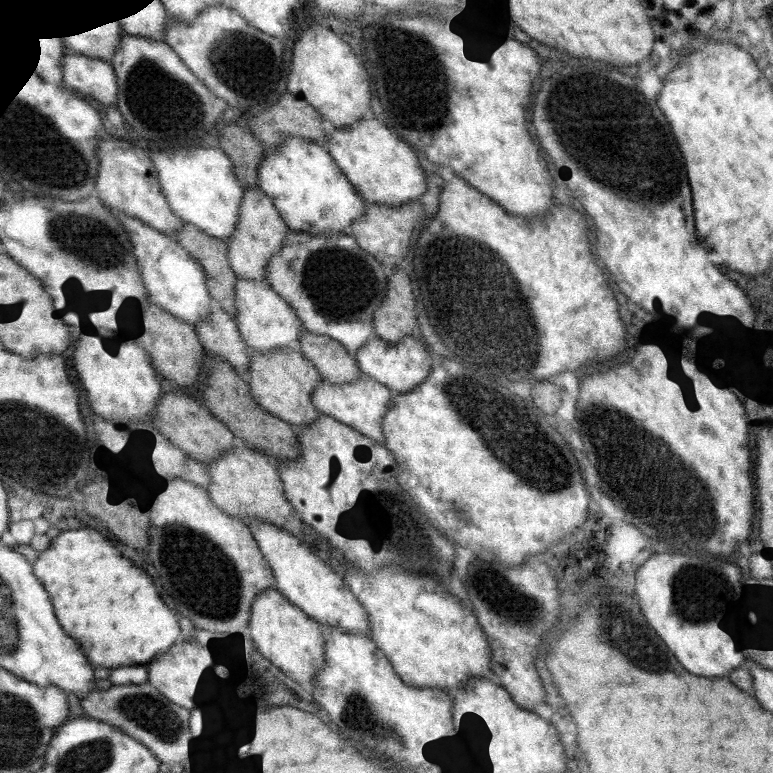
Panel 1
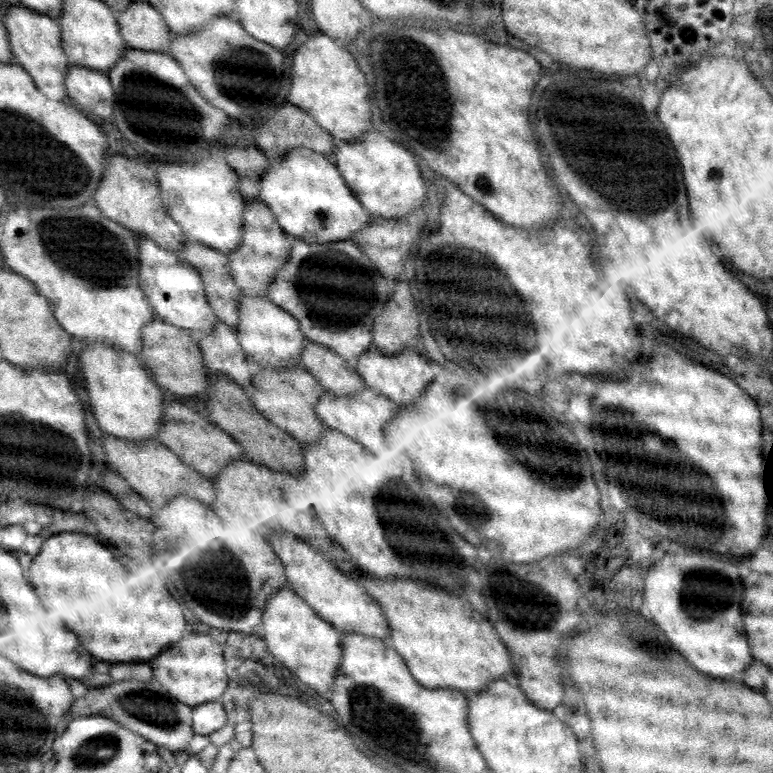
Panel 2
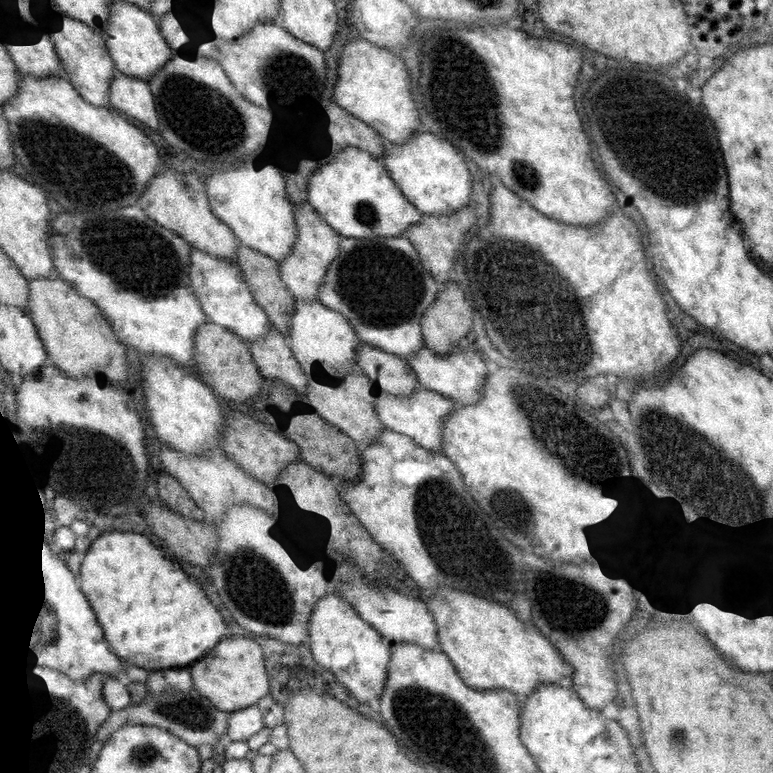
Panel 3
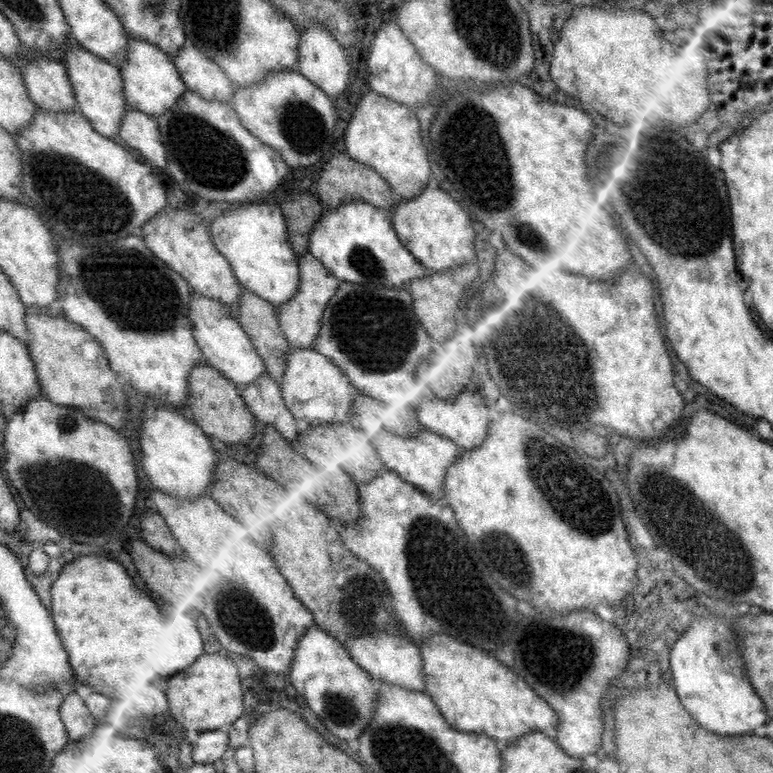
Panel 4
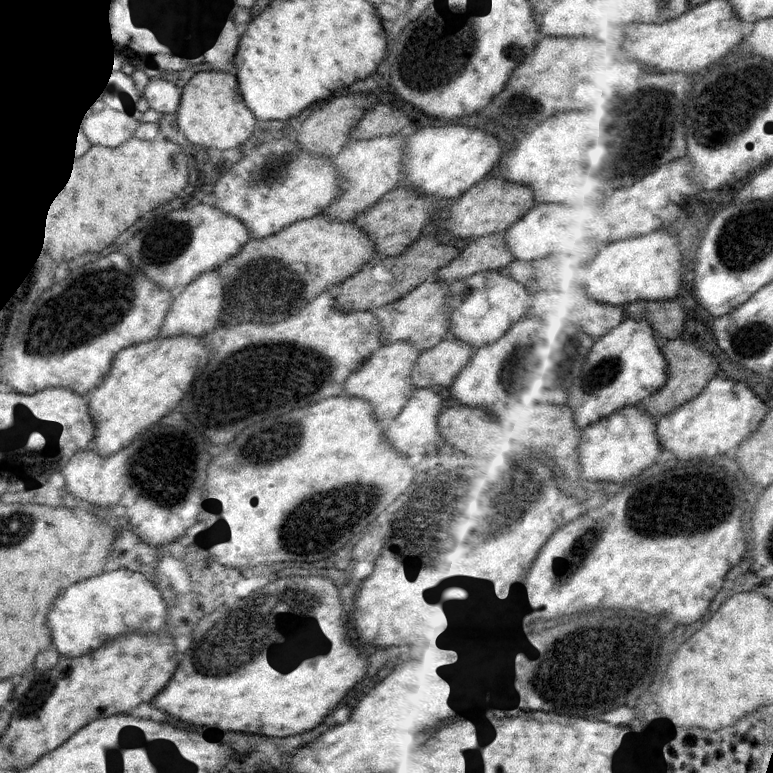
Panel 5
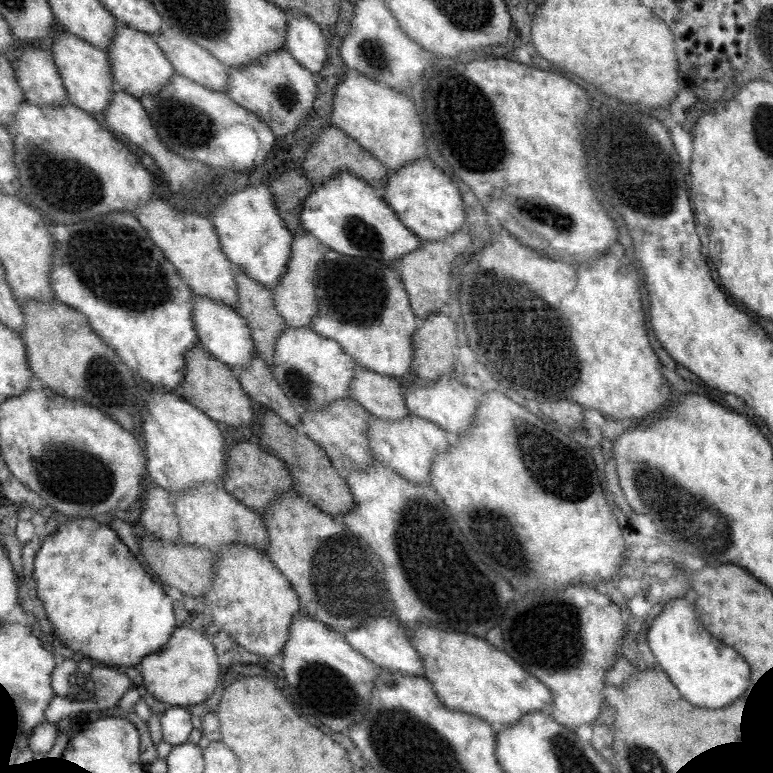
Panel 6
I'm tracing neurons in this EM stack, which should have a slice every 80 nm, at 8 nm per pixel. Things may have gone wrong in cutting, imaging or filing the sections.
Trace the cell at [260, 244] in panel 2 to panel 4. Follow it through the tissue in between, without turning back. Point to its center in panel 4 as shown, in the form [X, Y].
[301, 318]

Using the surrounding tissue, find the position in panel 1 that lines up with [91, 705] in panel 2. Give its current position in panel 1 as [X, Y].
[84, 709]

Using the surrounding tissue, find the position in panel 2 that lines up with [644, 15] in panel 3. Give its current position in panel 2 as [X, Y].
[609, 30]

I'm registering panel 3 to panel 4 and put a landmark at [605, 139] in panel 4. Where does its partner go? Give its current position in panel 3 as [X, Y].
[602, 80]

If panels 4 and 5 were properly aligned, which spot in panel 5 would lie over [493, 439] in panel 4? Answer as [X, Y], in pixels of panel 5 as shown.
[398, 448]

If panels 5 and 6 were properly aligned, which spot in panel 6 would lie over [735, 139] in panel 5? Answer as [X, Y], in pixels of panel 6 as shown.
[90, 160]

